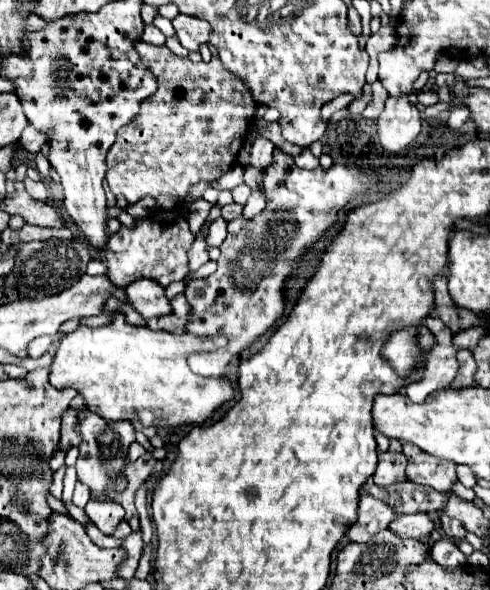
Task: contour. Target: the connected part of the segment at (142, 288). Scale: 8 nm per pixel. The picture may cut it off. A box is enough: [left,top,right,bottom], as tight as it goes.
[126,280,172,320]

